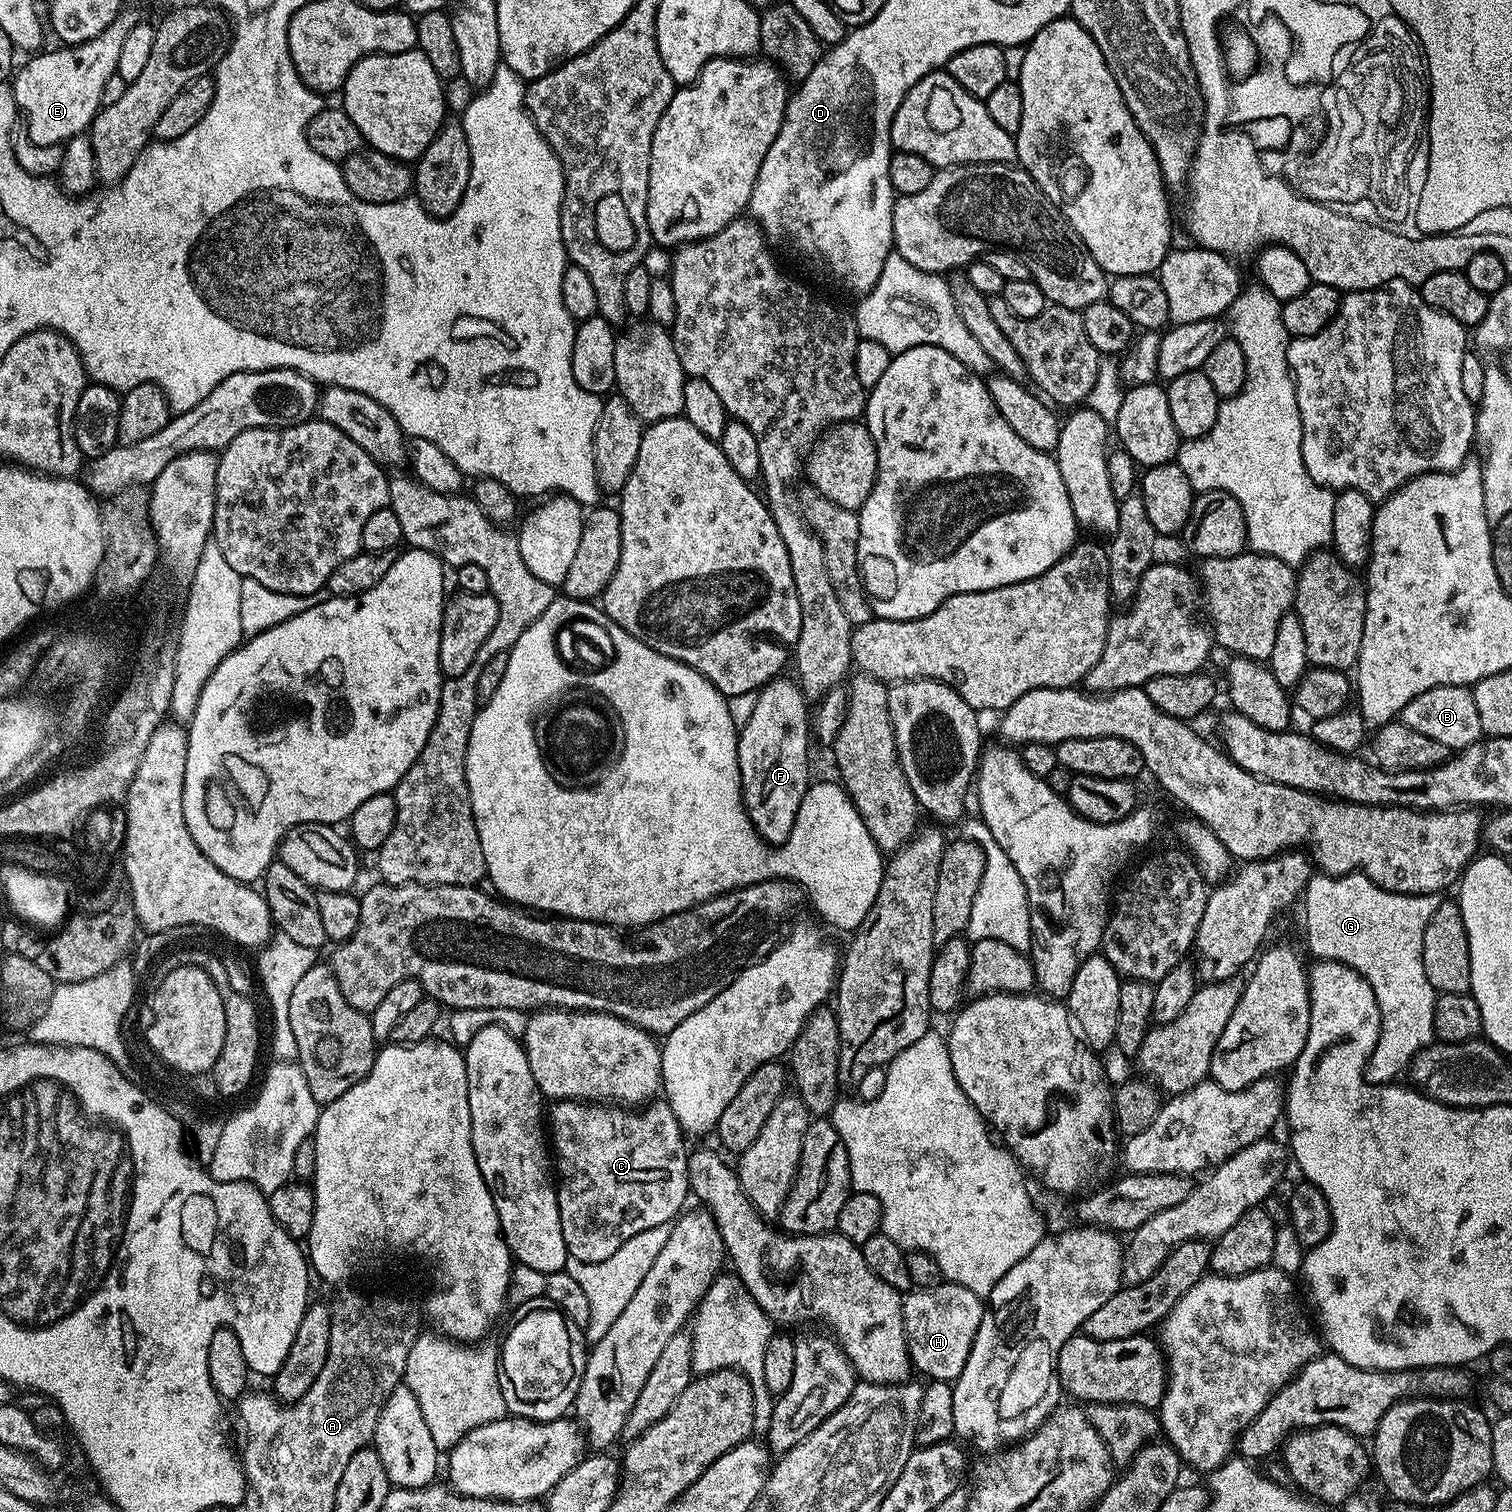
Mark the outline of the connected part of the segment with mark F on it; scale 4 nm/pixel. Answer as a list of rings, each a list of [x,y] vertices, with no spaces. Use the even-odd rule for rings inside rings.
[[[777,678],[760,689],[754,714],[739,729],[738,766],[744,808],[756,833],[767,844],[785,844],[797,831],[796,819],[808,792],[809,701],[795,679]]]

